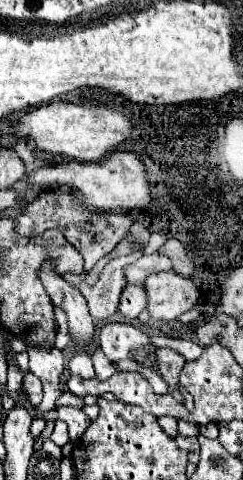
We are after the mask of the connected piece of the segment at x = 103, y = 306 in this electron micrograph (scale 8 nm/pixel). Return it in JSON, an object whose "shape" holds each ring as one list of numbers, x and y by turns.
{"shape":[[141,251,125,257,115,257,105,265,99,281,93,287,87,289,87,283,81,283,81,291,83,291,83,297,87,299,89,313,97,323,107,321,117,311,119,297,125,287,123,269,139,257,141,257]]}

